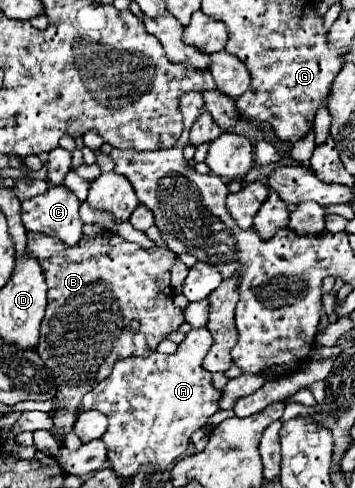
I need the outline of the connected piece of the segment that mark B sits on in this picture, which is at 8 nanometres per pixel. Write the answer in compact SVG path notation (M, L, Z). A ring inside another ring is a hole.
M107 231L93 237L83 235L75 247L65 247L61 241L41 233L27 233L27 251L39 261L49 287L47 311L35 351L57 377L57 393L51 399L55 405L51 411L53 429L49 431L59 441L59 437L73 431L83 395L109 377L117 361L145 355L145 349L155 351L165 335L177 331L183 323L183 311L165 293L177 255L157 245L141 249ZM131 319L141 323L137 333L129 329Z

